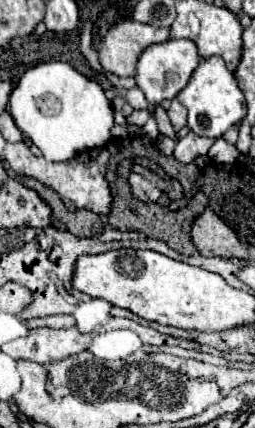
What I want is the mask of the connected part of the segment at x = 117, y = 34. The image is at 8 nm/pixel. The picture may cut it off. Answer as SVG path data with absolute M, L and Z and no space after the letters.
M122 21L106 33L98 51L104 71L118 77L134 77L144 47L170 39L170 27L152 27L138 21Z

